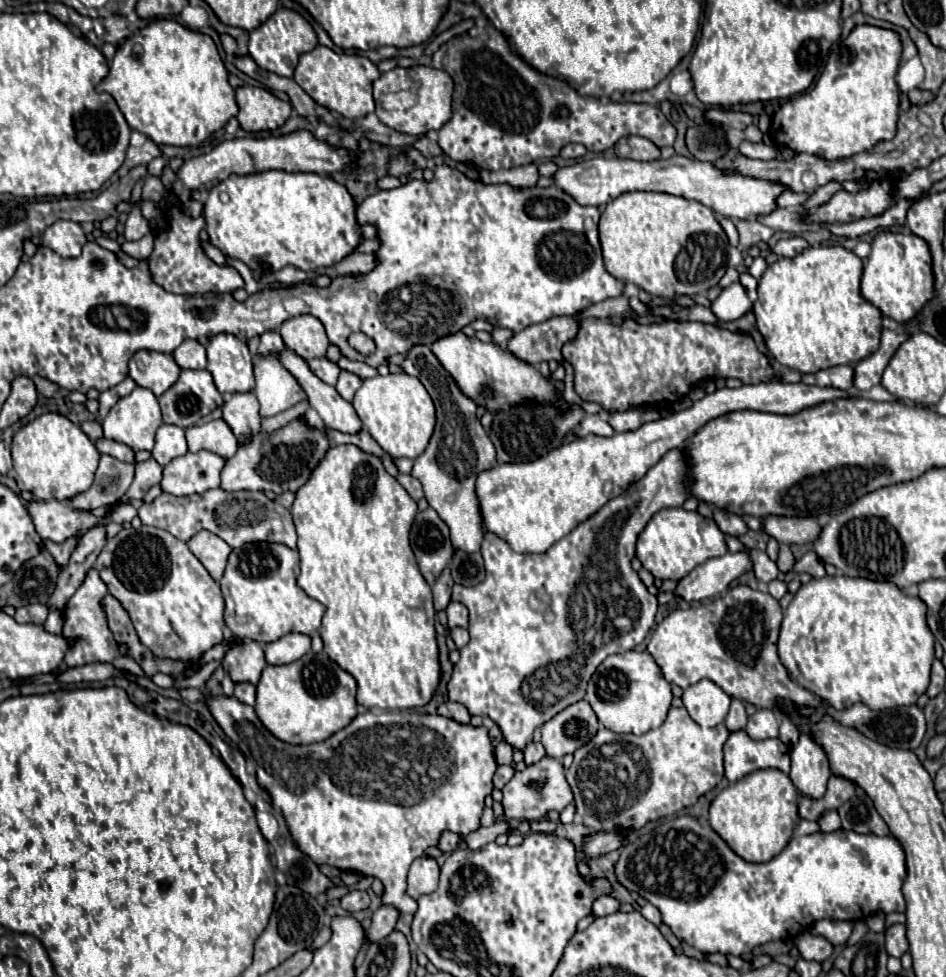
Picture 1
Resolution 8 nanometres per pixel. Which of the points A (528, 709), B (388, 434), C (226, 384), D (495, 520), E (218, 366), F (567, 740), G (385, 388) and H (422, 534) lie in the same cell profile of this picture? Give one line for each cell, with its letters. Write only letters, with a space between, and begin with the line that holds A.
A
B G
C E
D
F
H

